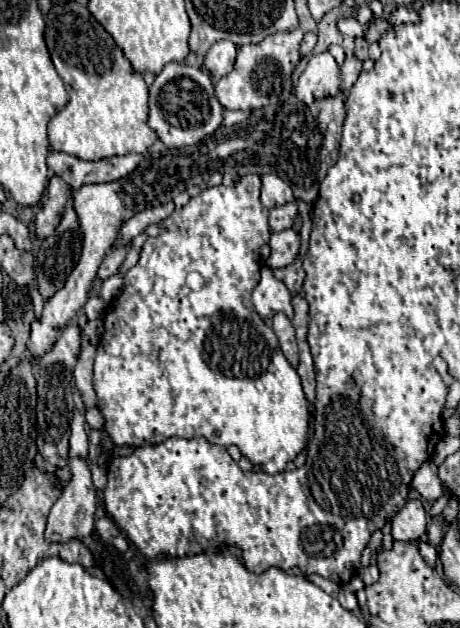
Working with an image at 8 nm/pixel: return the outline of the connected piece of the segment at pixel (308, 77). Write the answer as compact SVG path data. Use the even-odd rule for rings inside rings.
M330 52L314 54L296 84L296 98L310 104L324 96L336 96L340 92L340 66Z

